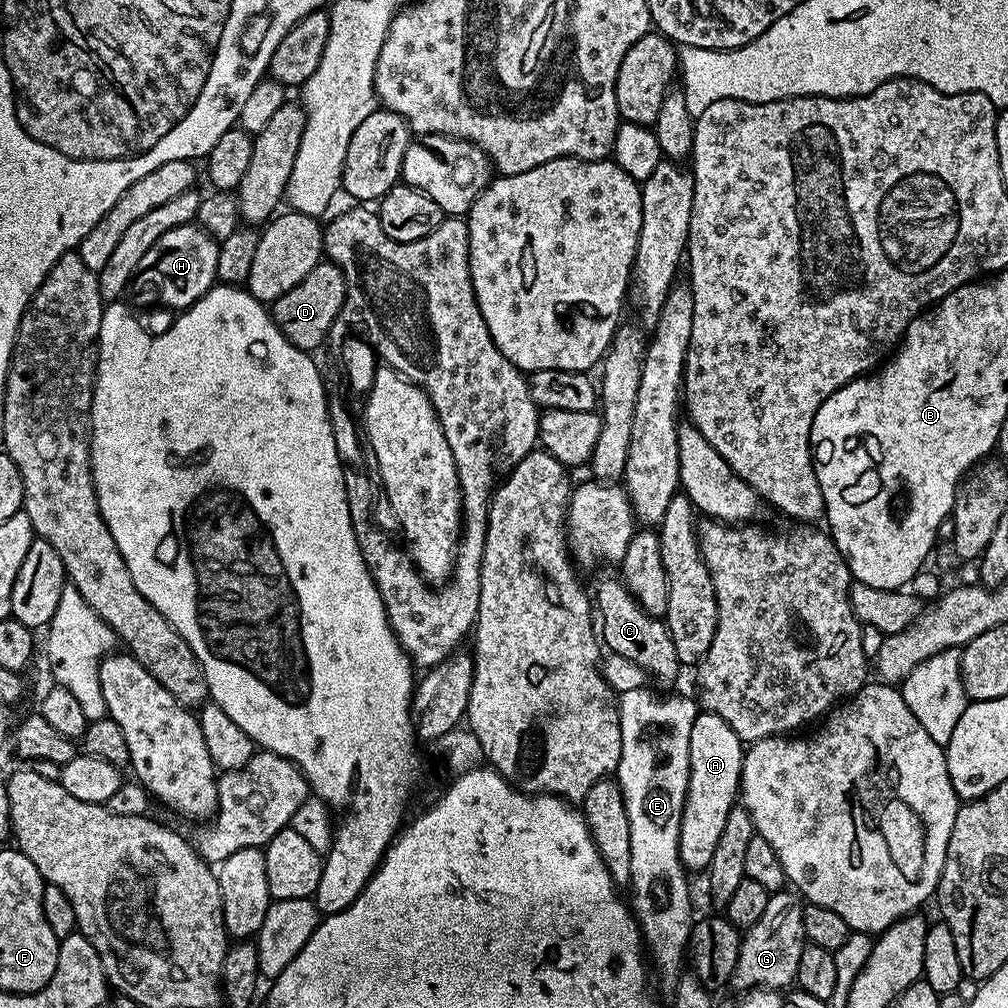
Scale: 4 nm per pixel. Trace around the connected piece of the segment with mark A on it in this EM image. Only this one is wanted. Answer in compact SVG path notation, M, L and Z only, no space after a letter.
M700 712L690 730L690 782L687 786L687 800L684 803L683 818L680 823L679 856L687 871L705 871L718 846L719 835L726 826L727 815L734 807L739 795L744 744L729 728L729 724L712 713Z

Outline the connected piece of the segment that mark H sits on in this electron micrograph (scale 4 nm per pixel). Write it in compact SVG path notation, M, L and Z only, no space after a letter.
M195 222L183 224L174 230L166 230L166 234L162 234L162 238L158 238L158 242L154 242L154 246L150 246L150 250L144 255L142 262L138 262L138 270L132 277L130 285L133 293L140 292L136 296L137 302L140 304L165 304L168 308L176 308L175 310L192 307L194 302L203 298L217 283L219 249L219 243L213 240L210 234L201 230L200 225Z

